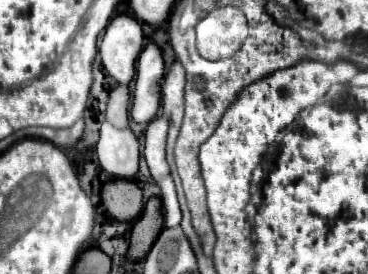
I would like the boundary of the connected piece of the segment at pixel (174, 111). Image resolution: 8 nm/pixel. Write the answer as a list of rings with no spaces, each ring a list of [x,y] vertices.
[[[175,60],[163,82],[163,114],[169,118],[169,136],[167,136],[167,162],[175,176],[177,166],[173,158],[175,138],[183,120],[183,88],[185,88],[185,68],[179,60]]]

